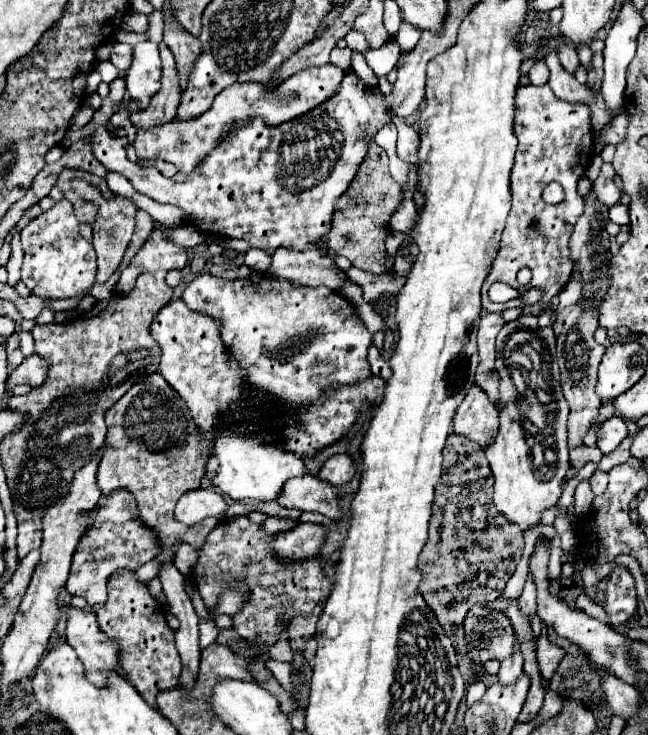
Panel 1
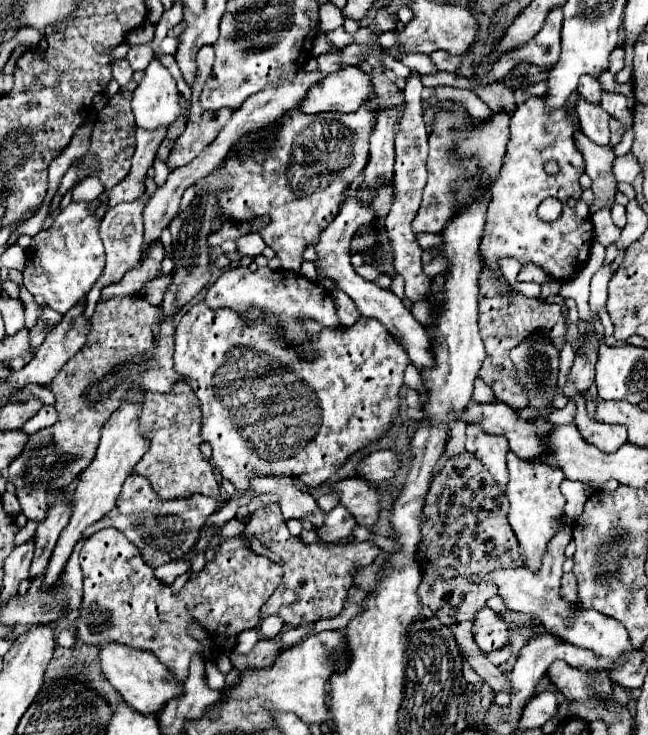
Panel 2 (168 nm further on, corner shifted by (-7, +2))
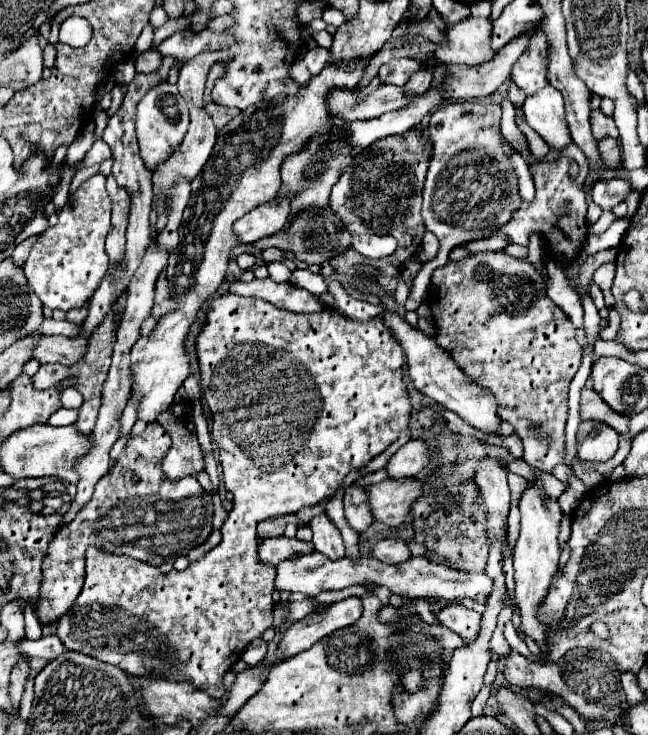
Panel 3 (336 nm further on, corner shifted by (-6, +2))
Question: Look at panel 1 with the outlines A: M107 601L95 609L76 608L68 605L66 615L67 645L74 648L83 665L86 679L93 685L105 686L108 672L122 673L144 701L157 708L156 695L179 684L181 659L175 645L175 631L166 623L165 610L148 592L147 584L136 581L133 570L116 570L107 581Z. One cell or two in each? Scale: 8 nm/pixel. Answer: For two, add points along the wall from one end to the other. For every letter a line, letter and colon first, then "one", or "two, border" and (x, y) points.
A: two, border (94, 609), (97, 626), (117, 645), (118, 667), (121, 672)

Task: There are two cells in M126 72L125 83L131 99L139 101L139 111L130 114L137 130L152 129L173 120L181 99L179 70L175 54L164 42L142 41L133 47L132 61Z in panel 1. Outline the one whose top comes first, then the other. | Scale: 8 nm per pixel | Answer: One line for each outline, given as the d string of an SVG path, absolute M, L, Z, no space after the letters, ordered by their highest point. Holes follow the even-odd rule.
M142 41L133 47L132 61L125 83L131 99L139 101L139 110L150 104L150 98L160 90L161 57L157 42Z
M159 42L158 47L161 57L160 90L150 98L146 109L130 114L130 121L137 130L152 129L171 122L180 103L181 88L175 54L164 42Z

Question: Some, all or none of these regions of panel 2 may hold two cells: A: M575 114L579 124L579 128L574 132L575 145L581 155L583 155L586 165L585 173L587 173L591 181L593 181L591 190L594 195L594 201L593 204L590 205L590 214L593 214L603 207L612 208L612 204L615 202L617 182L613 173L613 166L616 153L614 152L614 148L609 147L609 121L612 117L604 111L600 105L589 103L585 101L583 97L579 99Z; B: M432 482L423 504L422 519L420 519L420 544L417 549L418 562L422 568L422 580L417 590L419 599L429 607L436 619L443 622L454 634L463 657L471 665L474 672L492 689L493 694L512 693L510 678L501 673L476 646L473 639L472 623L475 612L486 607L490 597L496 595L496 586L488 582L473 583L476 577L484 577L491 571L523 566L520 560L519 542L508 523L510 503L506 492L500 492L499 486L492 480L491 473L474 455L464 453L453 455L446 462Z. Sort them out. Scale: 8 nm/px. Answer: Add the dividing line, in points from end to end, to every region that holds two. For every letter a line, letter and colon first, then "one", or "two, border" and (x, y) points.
A: two, border (579, 128), (597, 144), (608, 147)
B: one

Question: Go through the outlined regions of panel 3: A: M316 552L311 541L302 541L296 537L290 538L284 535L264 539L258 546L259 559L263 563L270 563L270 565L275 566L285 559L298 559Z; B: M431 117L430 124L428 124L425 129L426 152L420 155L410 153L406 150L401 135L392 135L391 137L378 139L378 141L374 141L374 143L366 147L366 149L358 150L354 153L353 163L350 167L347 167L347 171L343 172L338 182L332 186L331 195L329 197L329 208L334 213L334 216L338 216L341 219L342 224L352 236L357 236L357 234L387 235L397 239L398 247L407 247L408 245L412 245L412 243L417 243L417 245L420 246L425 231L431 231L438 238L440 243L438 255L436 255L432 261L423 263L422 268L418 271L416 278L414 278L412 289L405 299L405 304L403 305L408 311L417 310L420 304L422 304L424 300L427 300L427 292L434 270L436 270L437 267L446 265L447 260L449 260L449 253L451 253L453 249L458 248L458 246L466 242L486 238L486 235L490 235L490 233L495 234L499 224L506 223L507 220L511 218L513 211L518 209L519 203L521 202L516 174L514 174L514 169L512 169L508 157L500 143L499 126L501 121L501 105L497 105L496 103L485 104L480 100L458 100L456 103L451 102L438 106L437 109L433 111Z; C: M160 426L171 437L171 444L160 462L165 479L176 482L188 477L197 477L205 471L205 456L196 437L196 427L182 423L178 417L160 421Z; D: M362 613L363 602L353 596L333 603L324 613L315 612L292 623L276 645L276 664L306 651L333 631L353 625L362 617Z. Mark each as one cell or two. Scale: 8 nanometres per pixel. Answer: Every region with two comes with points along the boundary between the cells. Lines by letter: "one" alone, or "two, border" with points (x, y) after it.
A: one
B: two, border (426, 137), (429, 138), (432, 146), (424, 177), (420, 208), (422, 224), (425, 230)
C: one
D: one

